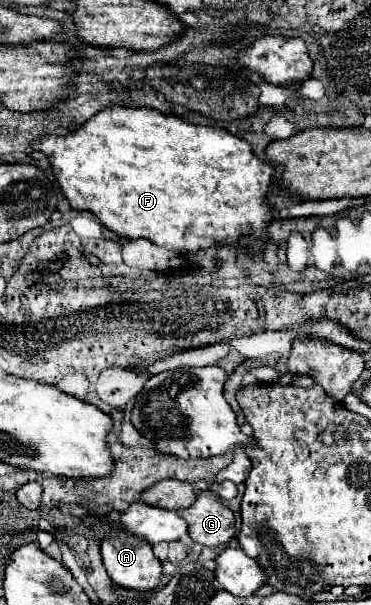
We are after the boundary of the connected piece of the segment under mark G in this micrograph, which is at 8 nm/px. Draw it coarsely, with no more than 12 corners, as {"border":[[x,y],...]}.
{"border":[[211,491],[179,515],[199,545],[235,541],[235,515]]}

